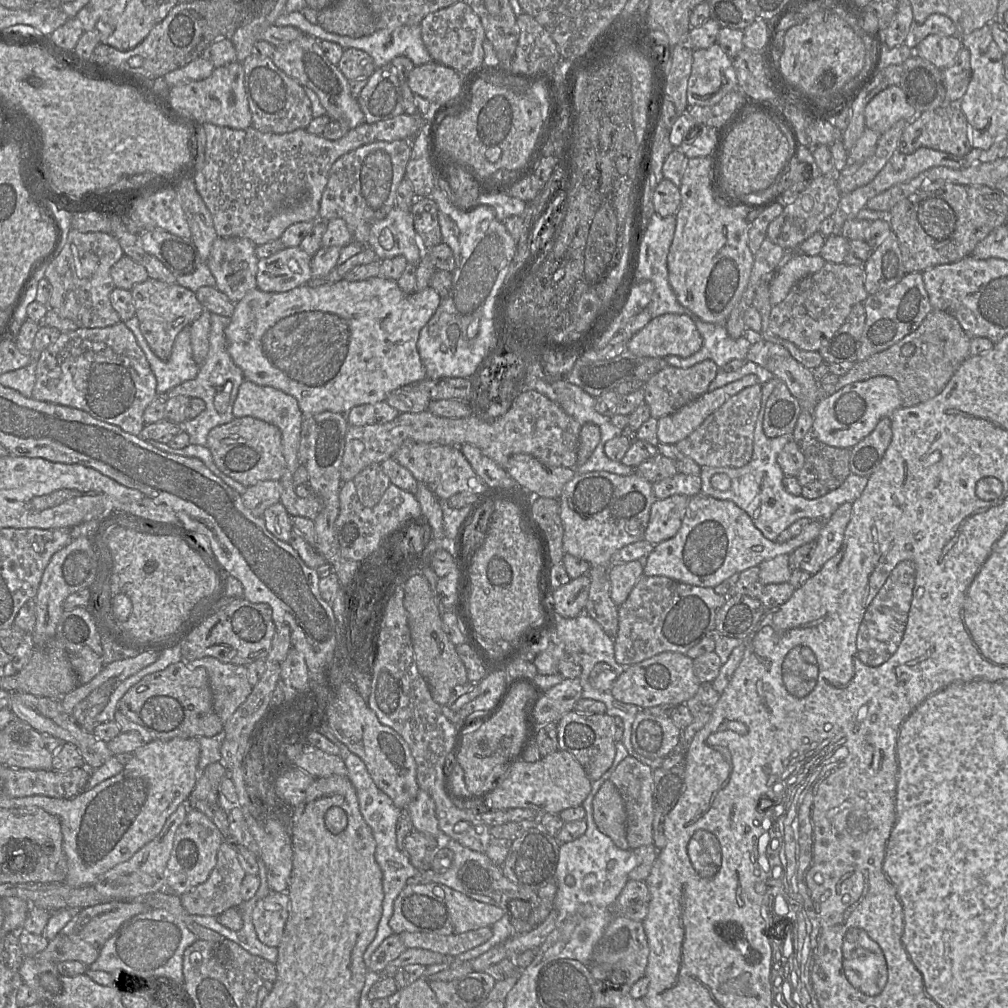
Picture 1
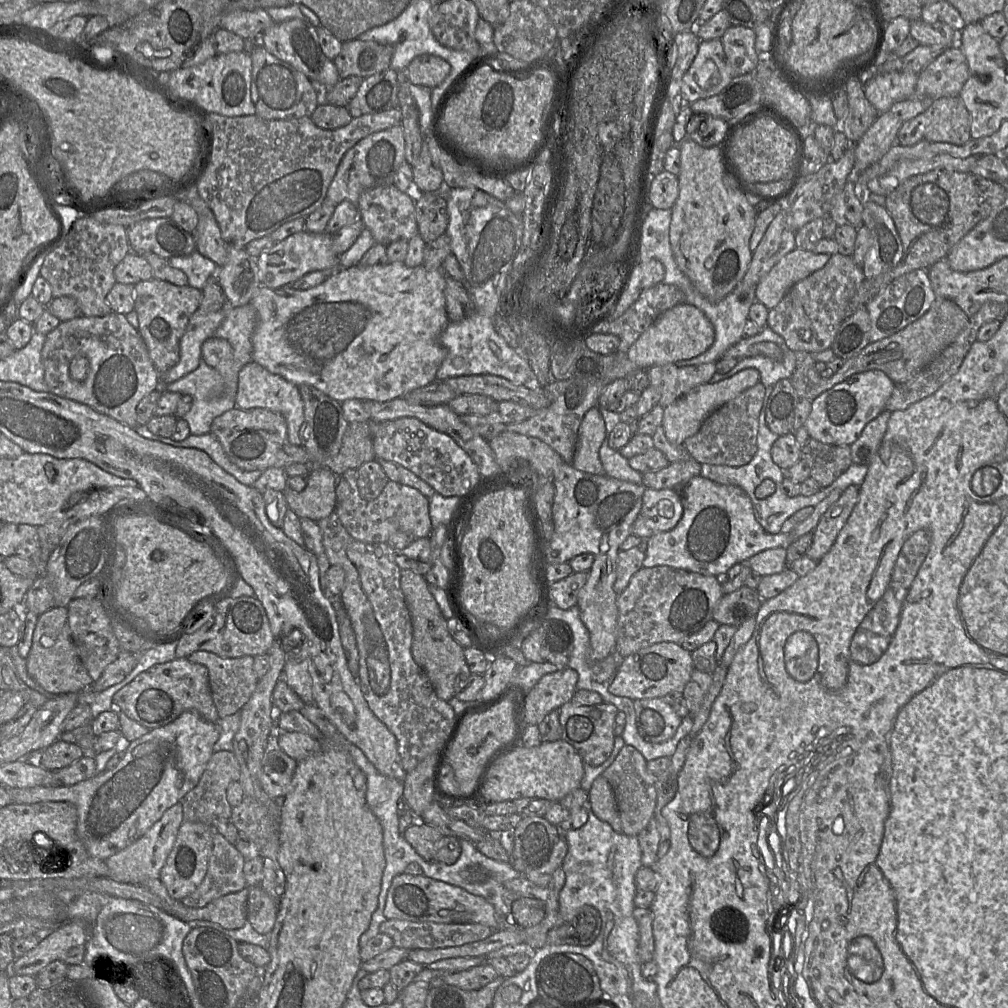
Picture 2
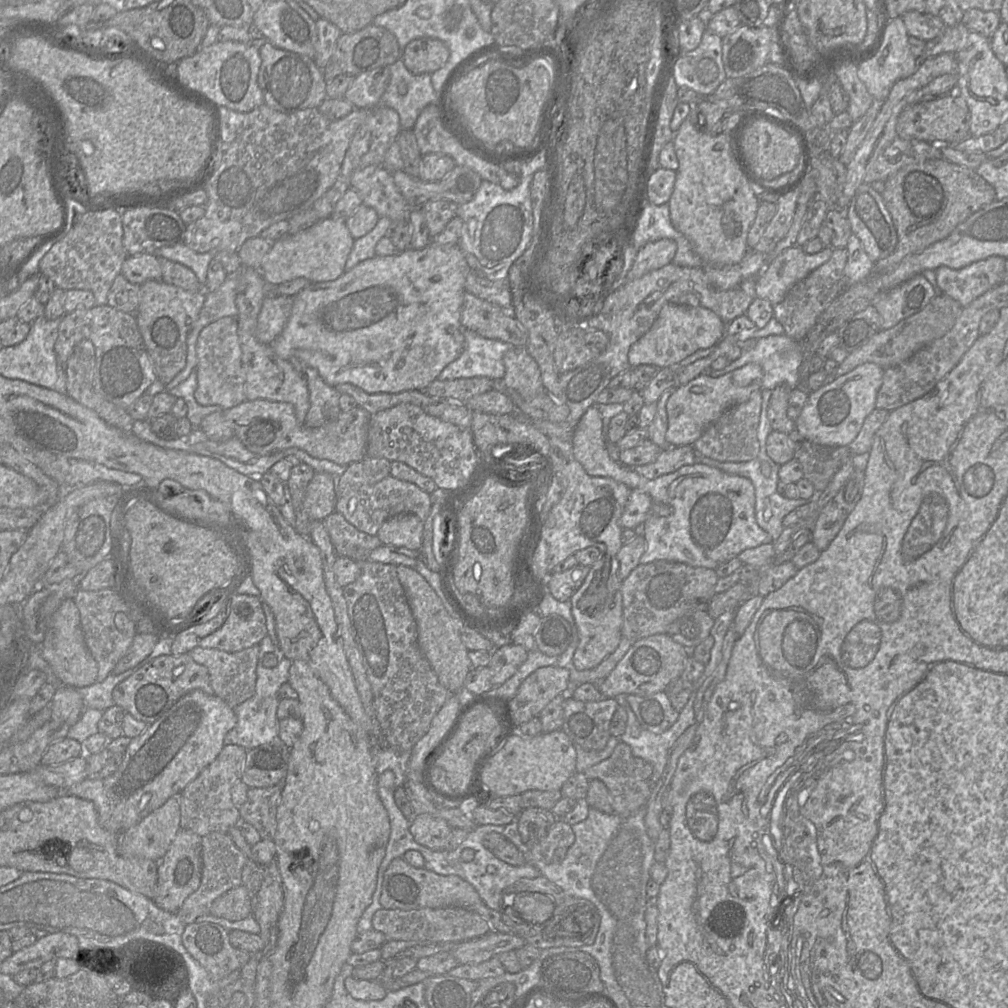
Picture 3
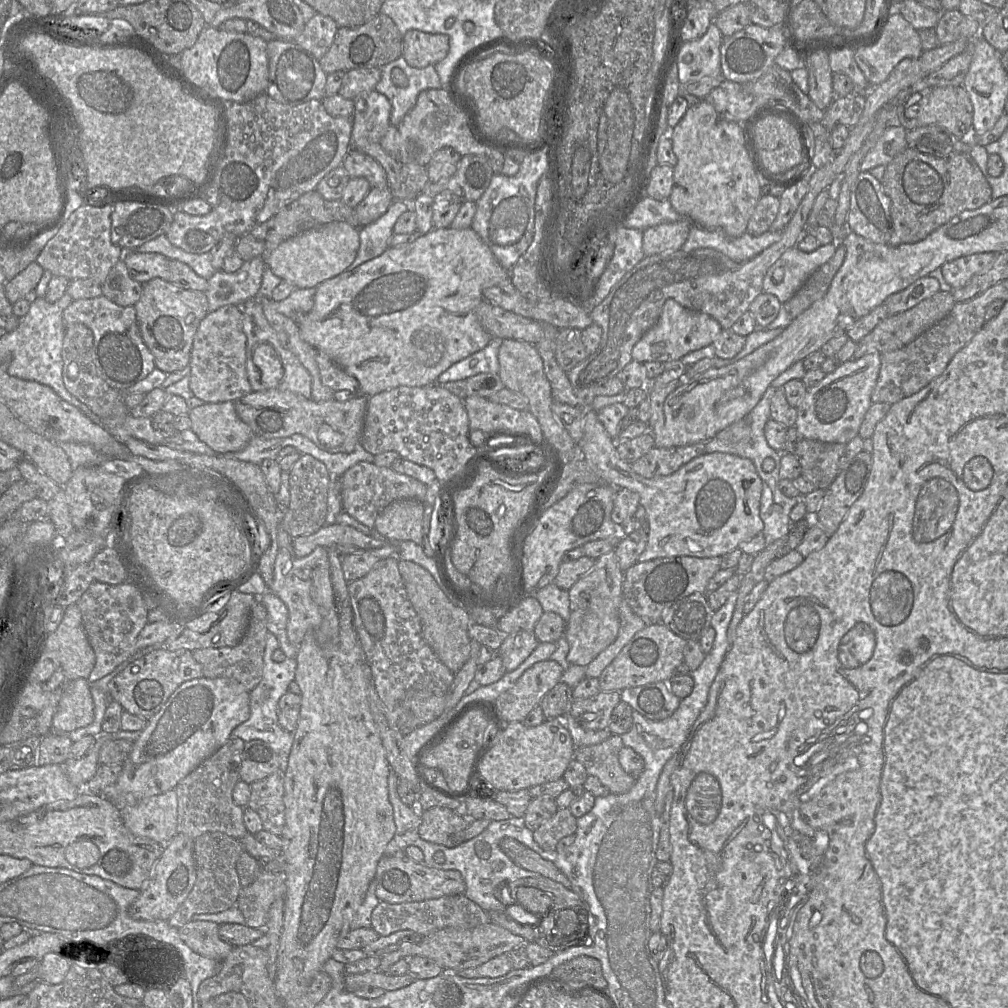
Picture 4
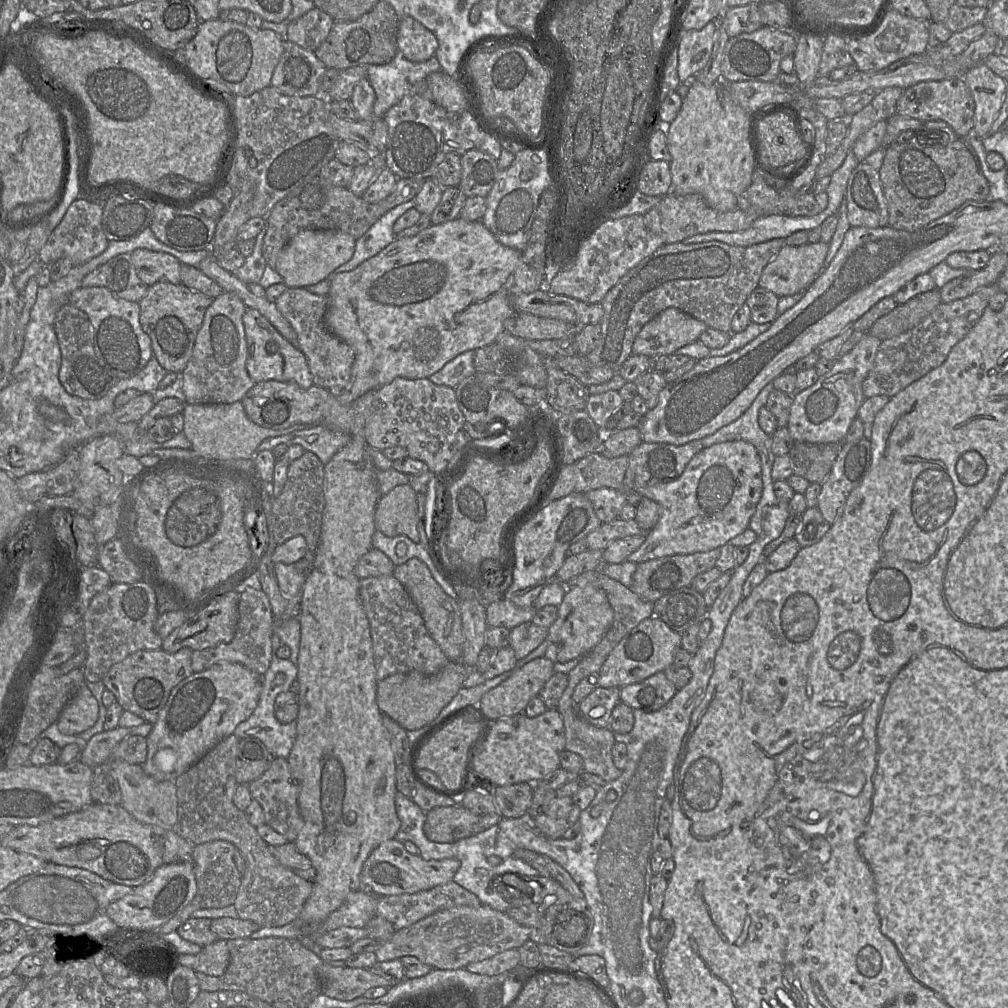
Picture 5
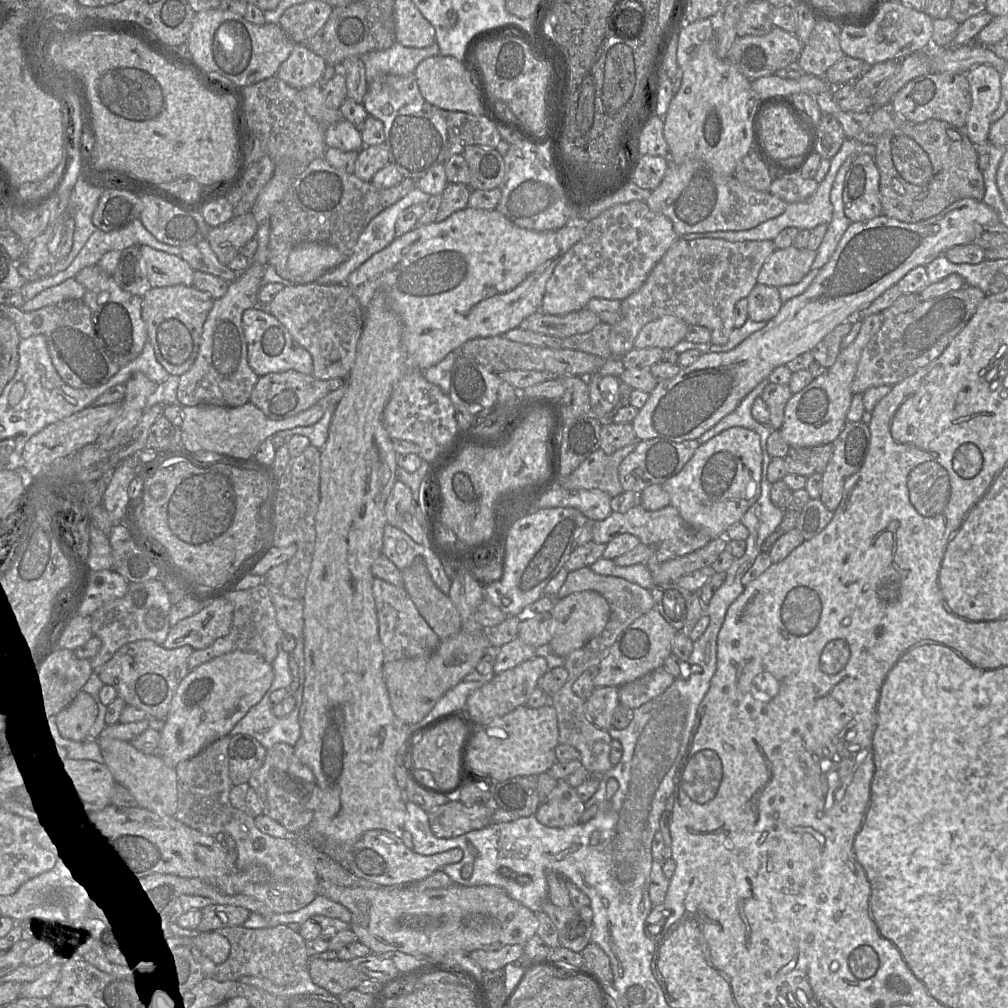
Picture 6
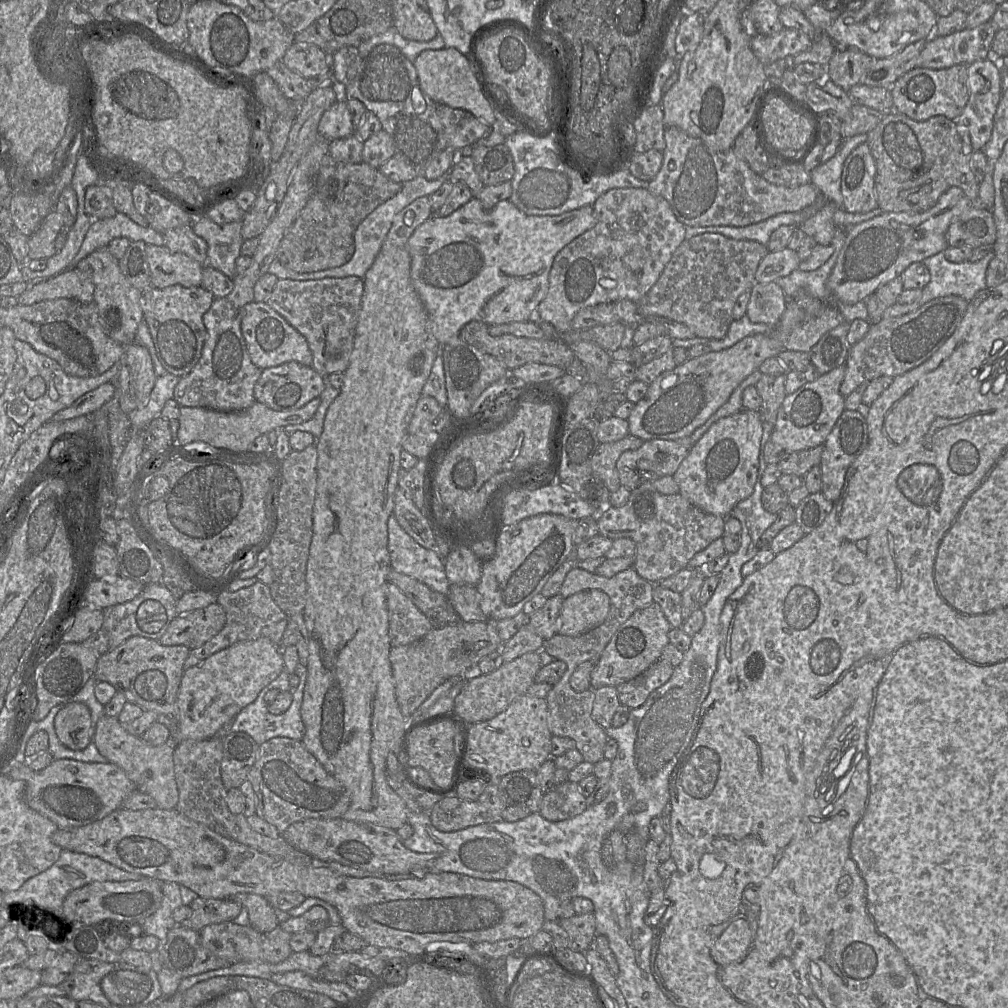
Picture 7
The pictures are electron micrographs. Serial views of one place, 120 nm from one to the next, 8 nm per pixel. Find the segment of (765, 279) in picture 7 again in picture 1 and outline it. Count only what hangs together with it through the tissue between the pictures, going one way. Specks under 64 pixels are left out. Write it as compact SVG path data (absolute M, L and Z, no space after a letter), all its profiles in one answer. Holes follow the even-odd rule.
M794 253L769 280L770 300L773 305L782 302L790 289L802 278L818 272L826 261L820 256Z

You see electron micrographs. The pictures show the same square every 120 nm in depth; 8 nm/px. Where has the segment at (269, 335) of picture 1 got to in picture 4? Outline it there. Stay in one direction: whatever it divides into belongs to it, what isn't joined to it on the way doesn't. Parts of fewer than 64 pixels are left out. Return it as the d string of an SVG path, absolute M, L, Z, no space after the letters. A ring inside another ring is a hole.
M470 227L466 229L433 228L416 240L396 247L387 248L380 256L371 259L353 270L346 270L335 277L327 279L316 287L312 309L297 319L300 337L316 350L325 353L347 374L355 377L360 384L360 395L371 397L375 394L399 386L424 387L437 382L437 378L453 364L471 354L482 350L493 338L481 325L476 308L484 300L483 290L510 278L510 270L504 269L490 248Z

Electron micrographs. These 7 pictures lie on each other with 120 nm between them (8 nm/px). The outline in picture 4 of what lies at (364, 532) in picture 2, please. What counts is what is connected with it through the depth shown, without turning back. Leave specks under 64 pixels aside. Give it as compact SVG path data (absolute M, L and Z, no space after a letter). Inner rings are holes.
M359 462L347 469L340 477L340 494L343 511L358 522L374 528L378 513L396 500L415 499L424 502L427 485L405 474L395 472L391 467L379 467L373 462Z

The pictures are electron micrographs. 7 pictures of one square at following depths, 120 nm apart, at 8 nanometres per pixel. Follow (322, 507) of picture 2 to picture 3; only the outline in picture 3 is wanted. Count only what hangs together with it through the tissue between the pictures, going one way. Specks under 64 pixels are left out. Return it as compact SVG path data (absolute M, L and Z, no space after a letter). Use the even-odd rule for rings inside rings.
M315 472L309 482L303 509L310 520L323 520L335 511L336 491L333 477L327 472Z

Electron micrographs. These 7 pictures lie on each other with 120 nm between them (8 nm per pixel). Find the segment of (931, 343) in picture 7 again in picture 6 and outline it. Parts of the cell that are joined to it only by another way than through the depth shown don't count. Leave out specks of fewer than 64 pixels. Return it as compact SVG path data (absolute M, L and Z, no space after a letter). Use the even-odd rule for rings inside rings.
M965 286L921 301L914 309L884 320L861 353L851 385L853 394L864 393L874 386L893 386L928 365L965 327L986 296L987 293L977 287Z

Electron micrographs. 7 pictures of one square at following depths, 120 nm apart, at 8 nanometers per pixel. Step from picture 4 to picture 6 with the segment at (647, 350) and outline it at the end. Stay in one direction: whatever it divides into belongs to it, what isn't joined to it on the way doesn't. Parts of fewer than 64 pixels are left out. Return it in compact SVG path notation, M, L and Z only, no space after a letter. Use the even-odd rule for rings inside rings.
M663 316L647 323L637 335L634 348L673 348L685 339L689 325L675 317Z

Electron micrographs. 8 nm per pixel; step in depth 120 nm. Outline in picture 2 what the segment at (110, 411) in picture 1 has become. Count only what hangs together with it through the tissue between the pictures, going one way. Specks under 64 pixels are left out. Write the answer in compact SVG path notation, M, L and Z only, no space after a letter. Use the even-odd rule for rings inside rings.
M113 311L105 316L80 315L61 322L46 335L41 359L49 392L88 405L134 429L138 425L138 403L161 387L161 377L138 329L128 322L125 315ZM76 355L83 355L90 362L88 375L83 381L76 381L70 376L70 363Z

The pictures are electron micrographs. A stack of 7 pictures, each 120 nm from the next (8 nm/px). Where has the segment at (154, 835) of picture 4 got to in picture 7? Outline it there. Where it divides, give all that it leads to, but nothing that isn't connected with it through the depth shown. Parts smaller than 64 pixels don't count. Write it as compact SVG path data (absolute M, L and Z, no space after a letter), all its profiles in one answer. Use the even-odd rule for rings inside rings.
M103 715L96 724L92 741L108 762L120 767L135 784L136 789L151 796L157 807L164 810L175 809L178 803L178 788L174 774L174 744L166 742L152 746L141 737L130 734L118 718Z

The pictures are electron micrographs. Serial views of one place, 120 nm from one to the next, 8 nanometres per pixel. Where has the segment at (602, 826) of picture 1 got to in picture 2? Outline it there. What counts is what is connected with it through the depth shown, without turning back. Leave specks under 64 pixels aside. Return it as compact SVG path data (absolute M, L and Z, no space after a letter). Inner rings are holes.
M602 775L593 781L588 792L588 808L614 831L623 833L614 791Z

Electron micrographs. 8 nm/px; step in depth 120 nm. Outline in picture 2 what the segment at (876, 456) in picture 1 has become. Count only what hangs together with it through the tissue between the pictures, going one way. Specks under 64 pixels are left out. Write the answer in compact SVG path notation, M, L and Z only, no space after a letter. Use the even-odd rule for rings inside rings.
M884 410L866 424L858 439L850 445L852 463L870 465L883 440L890 416L891 411Z

